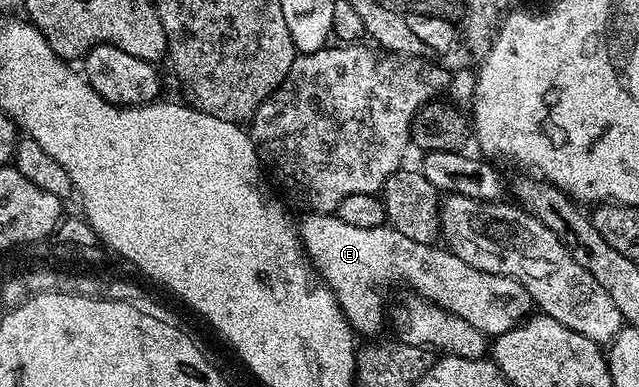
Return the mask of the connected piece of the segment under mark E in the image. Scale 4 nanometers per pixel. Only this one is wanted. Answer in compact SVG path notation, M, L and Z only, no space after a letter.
M309 212L305 217L308 218L304 222L301 220L298 225L303 252L311 268L318 274L319 280L336 296L336 302L340 305L345 319L357 334L368 333L386 325L386 307L384 311L380 288L383 285L392 285L395 281L409 285L408 289L413 294L432 302L447 313L461 317L470 323L470 327L477 328L492 339L510 331L533 312L532 296L517 281L502 275L478 271L470 267L470 263L462 263L462 259L448 252L447 248L436 249L435 244L414 243L414 239L406 239L402 231L392 228L387 223L378 227L353 227L350 223L342 223L340 217L330 213Z

